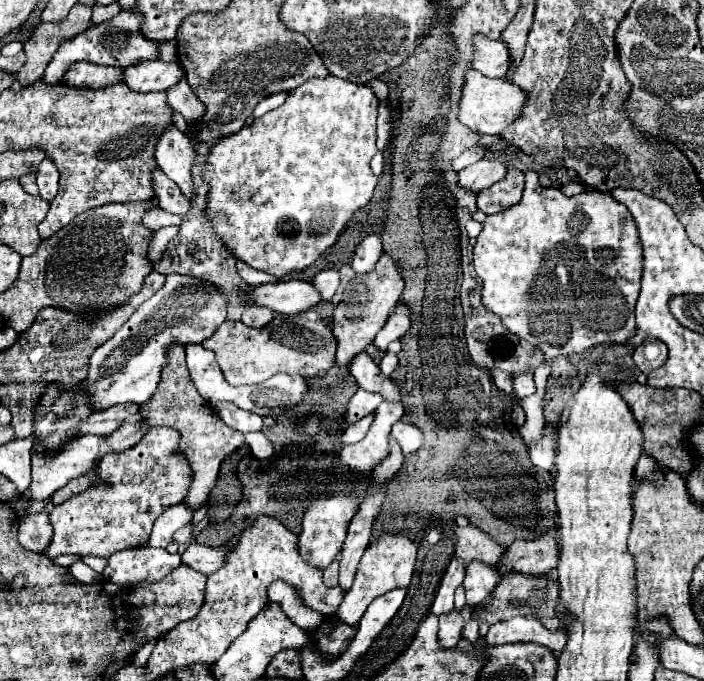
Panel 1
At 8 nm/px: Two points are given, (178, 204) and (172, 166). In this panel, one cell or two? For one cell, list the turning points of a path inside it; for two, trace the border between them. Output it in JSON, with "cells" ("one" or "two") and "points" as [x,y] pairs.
{"cells":"two","points":[[157,166],[172,181],[175,181],[176,185],[184,192],[184,195],[190,199]]}

